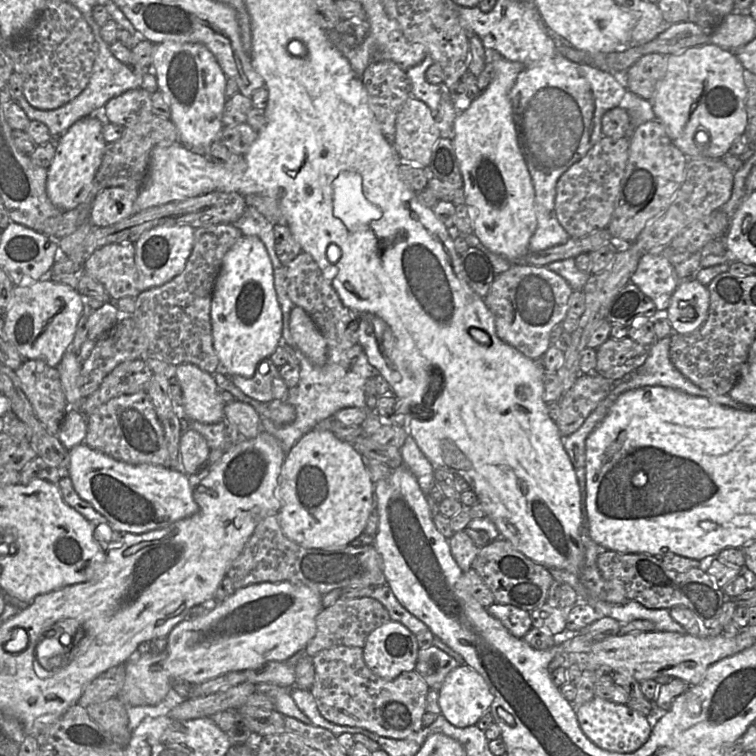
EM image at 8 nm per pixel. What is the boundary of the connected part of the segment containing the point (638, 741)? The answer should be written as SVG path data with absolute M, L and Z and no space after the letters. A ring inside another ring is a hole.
M595 696L576 709L579 726L587 738L601 749L617 753L633 753L649 739L653 720L632 710L626 704L617 704Z

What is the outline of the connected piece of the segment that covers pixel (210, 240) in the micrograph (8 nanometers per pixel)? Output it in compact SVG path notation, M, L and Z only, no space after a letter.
M217 224L195 230L194 246L184 270L169 282L142 291L136 297L132 317L148 339L148 351L160 354L172 366L192 363L214 373L219 358L213 346L211 302L223 258L243 233L232 224Z

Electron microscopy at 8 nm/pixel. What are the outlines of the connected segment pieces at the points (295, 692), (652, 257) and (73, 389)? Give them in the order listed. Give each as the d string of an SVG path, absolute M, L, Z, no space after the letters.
M291 688L291 697L297 708L310 720L310 723L316 727L321 727L325 732L331 732L337 738L344 733L360 733L364 735L364 729L337 726L328 722L321 716L316 703L309 691Z
M661 251L645 253L630 280L655 304L657 310L667 310L681 282L675 267Z
M67 350L56 368L60 374L68 408L79 409L83 400L78 387L78 378L82 368L79 353Z

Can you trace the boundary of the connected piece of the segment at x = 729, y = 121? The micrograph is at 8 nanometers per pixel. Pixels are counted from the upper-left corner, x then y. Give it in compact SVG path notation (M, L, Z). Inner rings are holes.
M707 44L668 55L665 74L649 101L652 103L656 119L665 126L668 136L684 155L688 158L722 159L729 154L733 142L747 131L749 125L746 109L747 93L745 68L734 52Z

